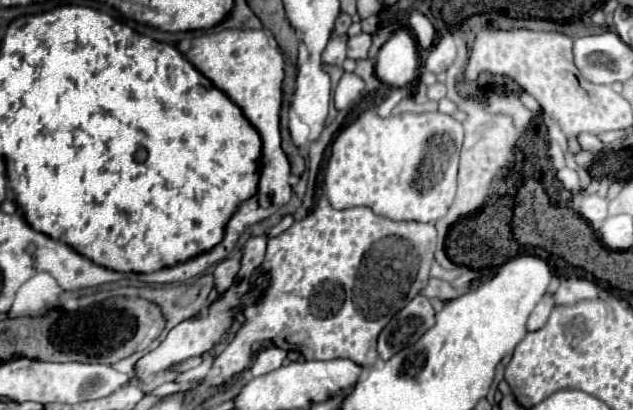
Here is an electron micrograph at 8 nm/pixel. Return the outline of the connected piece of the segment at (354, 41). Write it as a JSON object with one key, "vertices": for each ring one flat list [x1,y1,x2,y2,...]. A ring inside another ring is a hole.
{"vertices":[[360,33,348,39,348,57,350,59,368,59,368,51,372,45,372,37,368,33]]}

